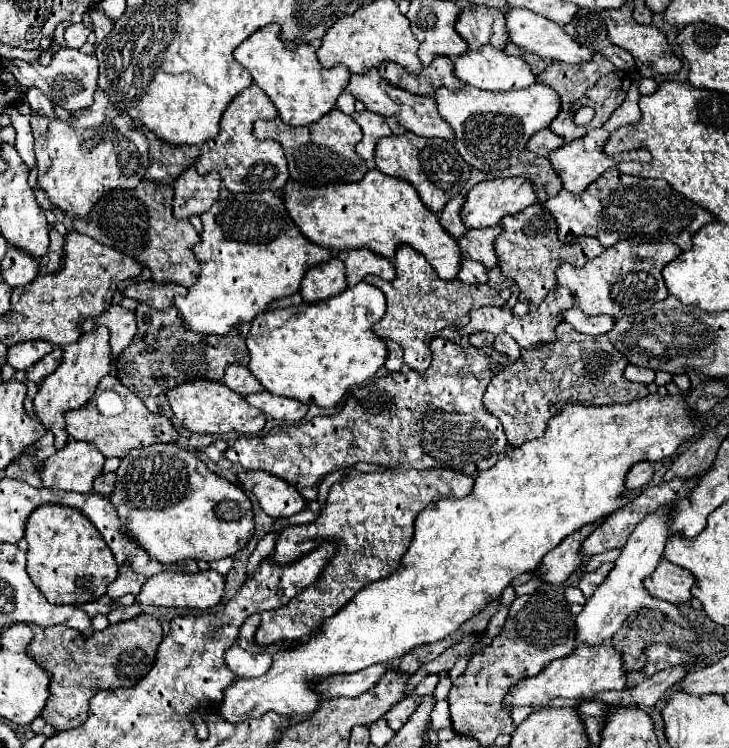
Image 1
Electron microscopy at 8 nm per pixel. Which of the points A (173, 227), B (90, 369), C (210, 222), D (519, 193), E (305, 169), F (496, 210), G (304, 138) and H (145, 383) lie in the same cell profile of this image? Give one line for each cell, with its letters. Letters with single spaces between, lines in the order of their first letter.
A
B
C
D F
E G
H

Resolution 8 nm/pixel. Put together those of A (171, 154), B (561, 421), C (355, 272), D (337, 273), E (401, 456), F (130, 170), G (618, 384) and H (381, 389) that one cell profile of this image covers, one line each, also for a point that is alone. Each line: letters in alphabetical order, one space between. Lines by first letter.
A
B
C
D
E H
F
G

